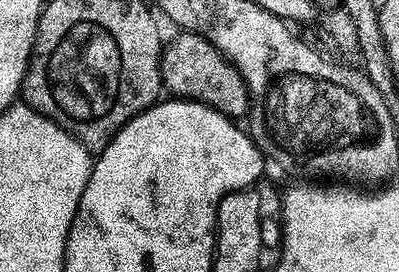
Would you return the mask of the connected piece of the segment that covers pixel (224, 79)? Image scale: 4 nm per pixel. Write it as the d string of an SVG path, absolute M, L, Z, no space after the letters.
M192 31L177 34L172 44L163 48L160 56L160 77L162 87L169 96L178 99L192 99L205 103L222 113L227 119L243 120L250 111L248 85L236 64L229 61L209 39L195 35Z

